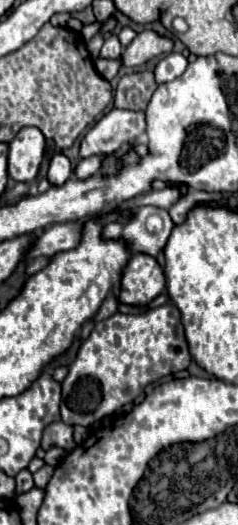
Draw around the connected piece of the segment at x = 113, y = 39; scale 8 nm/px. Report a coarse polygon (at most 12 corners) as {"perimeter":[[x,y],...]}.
{"perimeter":[[109,35],[101,47],[103,59],[119,59],[121,47],[117,35]]}

